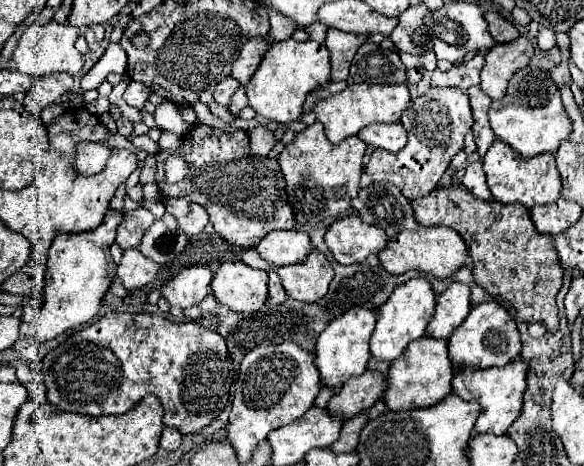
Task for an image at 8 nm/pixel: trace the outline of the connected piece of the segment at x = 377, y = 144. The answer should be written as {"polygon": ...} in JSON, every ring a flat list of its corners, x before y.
{"polygon":[[370,124,358,132,358,138,372,146,372,148,384,148,388,152,400,152,406,146,406,130,398,124]]}

